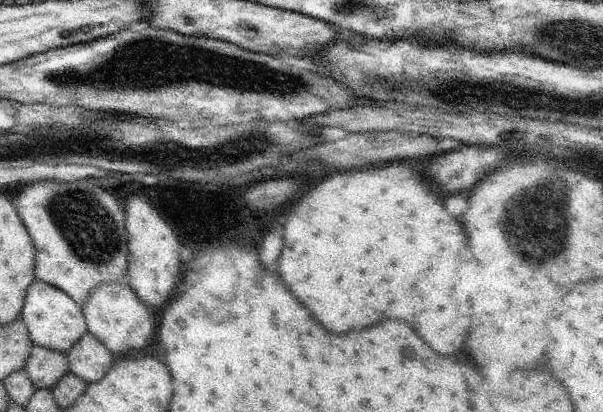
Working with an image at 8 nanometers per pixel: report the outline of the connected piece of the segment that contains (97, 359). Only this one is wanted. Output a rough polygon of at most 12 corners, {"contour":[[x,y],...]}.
{"contour":[[85,333],[67,351],[70,372],[99,381],[115,356]]}

